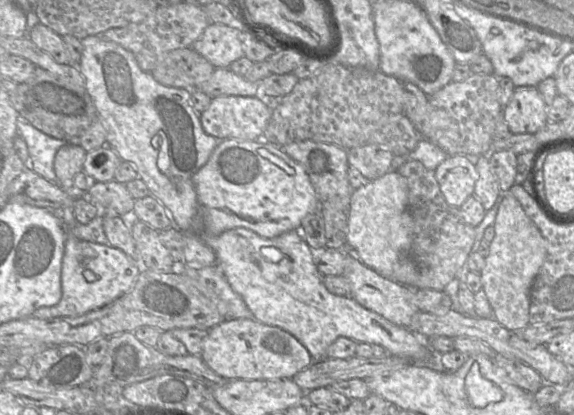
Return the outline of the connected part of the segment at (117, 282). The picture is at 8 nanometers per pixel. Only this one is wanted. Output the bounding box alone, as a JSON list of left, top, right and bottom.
[33,231,142,319]

